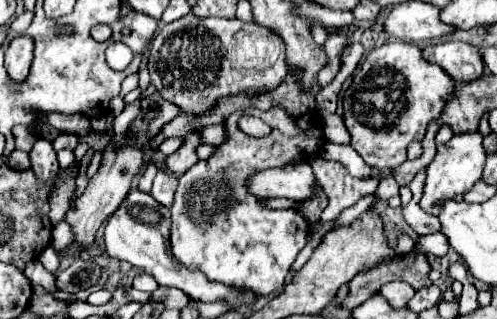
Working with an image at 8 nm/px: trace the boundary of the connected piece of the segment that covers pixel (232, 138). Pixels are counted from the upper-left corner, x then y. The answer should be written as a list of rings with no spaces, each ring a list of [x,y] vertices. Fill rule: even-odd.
[[[273,106],[271,110],[245,108],[245,114],[259,116],[263,122],[271,126],[271,134],[265,138],[247,138],[237,128],[237,112],[231,114],[225,122],[225,140],[215,148],[213,156],[207,160],[199,160],[189,172],[179,178],[179,188],[175,192],[175,202],[171,206],[171,252],[173,256],[191,270],[201,270],[209,280],[243,286],[253,290],[257,296],[269,296],[283,288],[283,280],[295,262],[301,248],[307,244],[309,224],[297,214],[297,210],[273,210],[265,204],[263,198],[257,198],[249,192],[249,178],[261,170],[293,164],[301,158],[309,158],[321,150],[325,144],[325,134],[321,124],[317,124],[309,114],[293,116],[283,106]],[[303,122],[307,130],[299,126]]]

